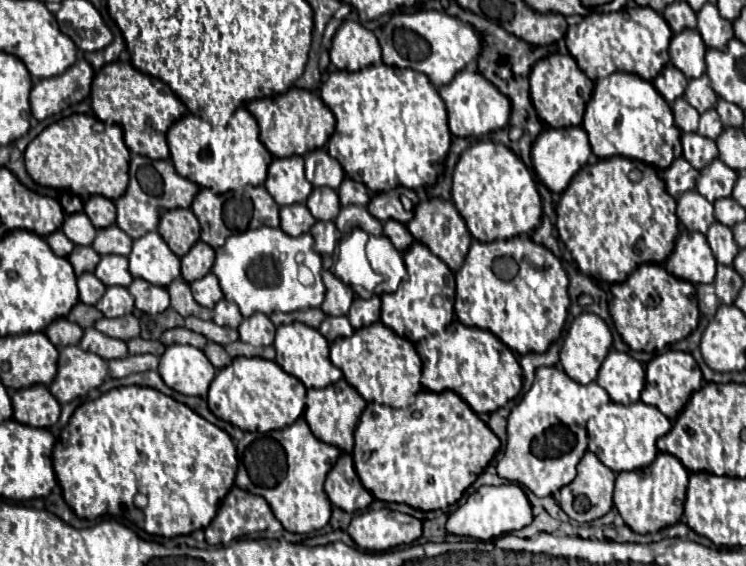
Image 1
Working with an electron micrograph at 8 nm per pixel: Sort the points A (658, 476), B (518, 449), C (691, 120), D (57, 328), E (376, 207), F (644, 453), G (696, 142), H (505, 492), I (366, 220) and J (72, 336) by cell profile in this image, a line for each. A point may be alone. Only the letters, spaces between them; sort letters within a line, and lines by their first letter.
A
B
C
D J
E
F
G
H
I

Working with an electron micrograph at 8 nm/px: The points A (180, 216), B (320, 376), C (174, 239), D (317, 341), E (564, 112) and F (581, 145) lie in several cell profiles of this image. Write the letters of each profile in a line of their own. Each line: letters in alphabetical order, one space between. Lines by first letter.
A C
B D
E
F

